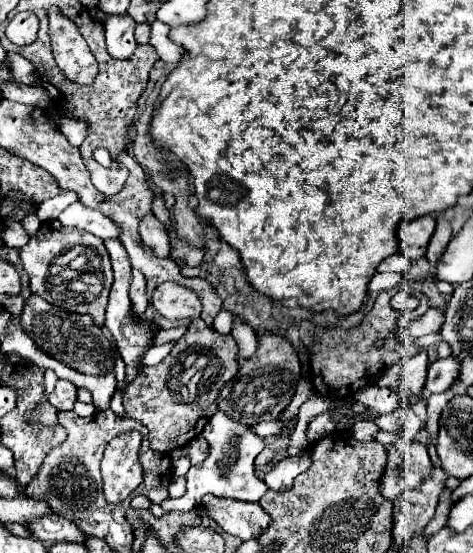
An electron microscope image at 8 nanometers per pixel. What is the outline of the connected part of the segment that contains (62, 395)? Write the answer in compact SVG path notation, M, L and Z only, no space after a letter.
M59 379L55 391L51 393L51 405L55 405L59 411L69 411L73 409L73 403L77 399L75 395L77 395L77 387L71 381Z

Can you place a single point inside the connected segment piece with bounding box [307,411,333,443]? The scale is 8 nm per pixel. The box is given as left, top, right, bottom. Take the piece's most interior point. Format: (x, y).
(320, 426)

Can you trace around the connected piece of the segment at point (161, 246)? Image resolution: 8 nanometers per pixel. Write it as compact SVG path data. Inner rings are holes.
M153 213L145 215L139 221L139 235L141 235L141 241L157 253L157 257L169 257L171 253L169 233L165 225L157 217L153 217Z

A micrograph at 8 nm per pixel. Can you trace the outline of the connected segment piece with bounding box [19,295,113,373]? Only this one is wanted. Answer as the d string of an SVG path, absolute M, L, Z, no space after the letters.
M29 295L25 301L25 307L21 311L19 323L23 331L37 343L41 351L45 351L49 357L57 359L59 363L69 365L71 369L83 371L83 373L105 373L113 369L113 351L111 351L111 339L103 335L103 329L93 325L91 317L77 315L69 311L61 311L59 307L49 305L45 299L37 295Z

